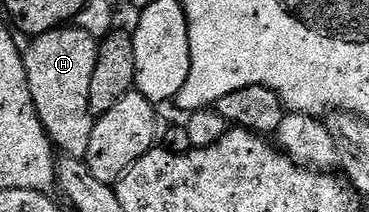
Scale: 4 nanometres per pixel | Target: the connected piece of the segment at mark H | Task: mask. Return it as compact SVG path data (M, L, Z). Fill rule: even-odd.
M77 26L51 28L23 49L28 89L48 139L65 157L88 155L94 117L90 110L90 78L96 65L98 40Z

